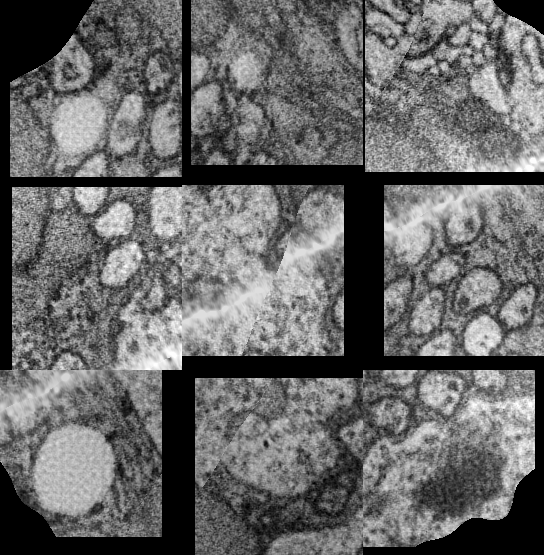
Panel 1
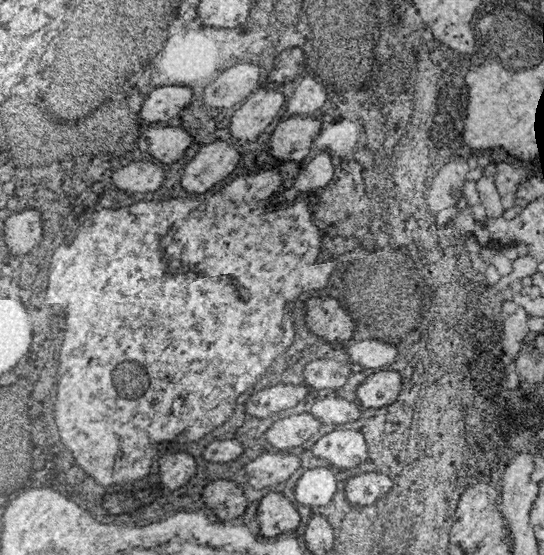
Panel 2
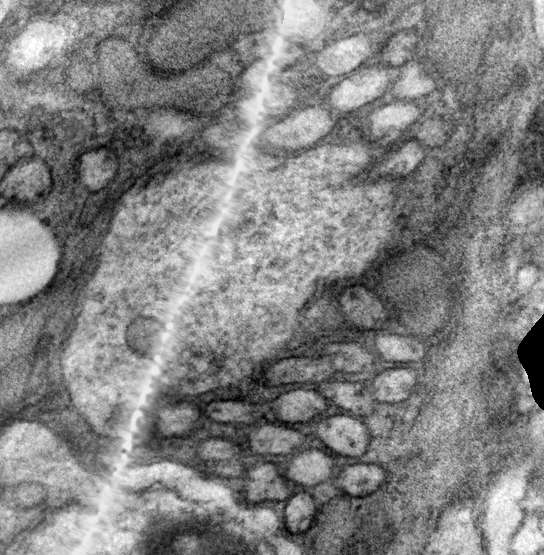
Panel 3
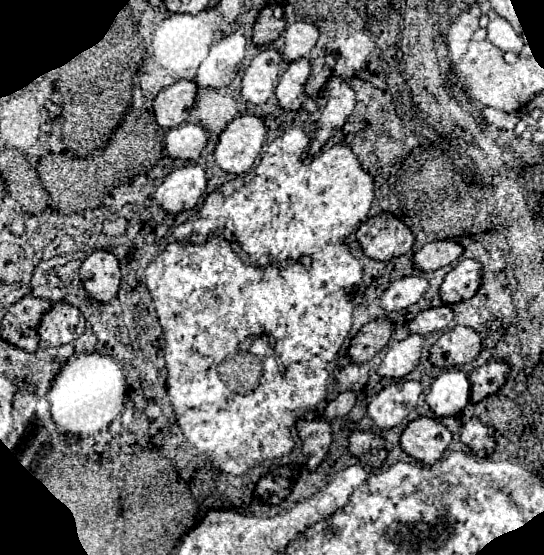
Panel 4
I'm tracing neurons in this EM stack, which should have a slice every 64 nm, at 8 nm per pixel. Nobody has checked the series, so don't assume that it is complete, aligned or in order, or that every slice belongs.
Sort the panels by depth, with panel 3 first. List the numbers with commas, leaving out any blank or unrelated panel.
3, 2, 1, 4

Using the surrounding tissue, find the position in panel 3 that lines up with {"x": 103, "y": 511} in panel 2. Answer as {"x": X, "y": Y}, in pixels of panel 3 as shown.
{"x": 88, "y": 457}

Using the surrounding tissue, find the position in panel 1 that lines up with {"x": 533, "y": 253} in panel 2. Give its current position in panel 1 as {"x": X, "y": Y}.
{"x": 460, "y": 23}

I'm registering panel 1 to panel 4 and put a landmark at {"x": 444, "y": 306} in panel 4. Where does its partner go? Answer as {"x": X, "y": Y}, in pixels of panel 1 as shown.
{"x": 450, "y": 256}

